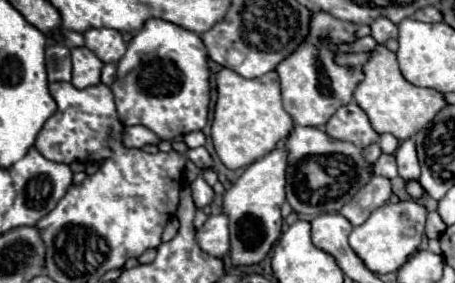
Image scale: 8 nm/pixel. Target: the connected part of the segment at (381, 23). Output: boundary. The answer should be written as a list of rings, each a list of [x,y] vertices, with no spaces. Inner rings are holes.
[[[386,17],[376,19],[376,21],[370,25],[370,29],[372,29],[370,35],[372,35],[378,43],[386,43],[390,37],[396,37],[396,35],[398,35],[398,27],[396,27],[390,19],[386,19]]]

